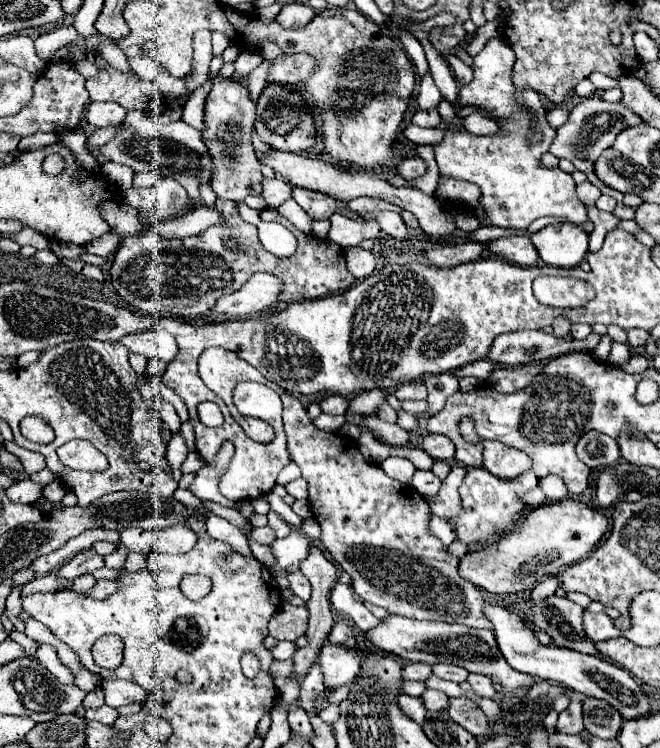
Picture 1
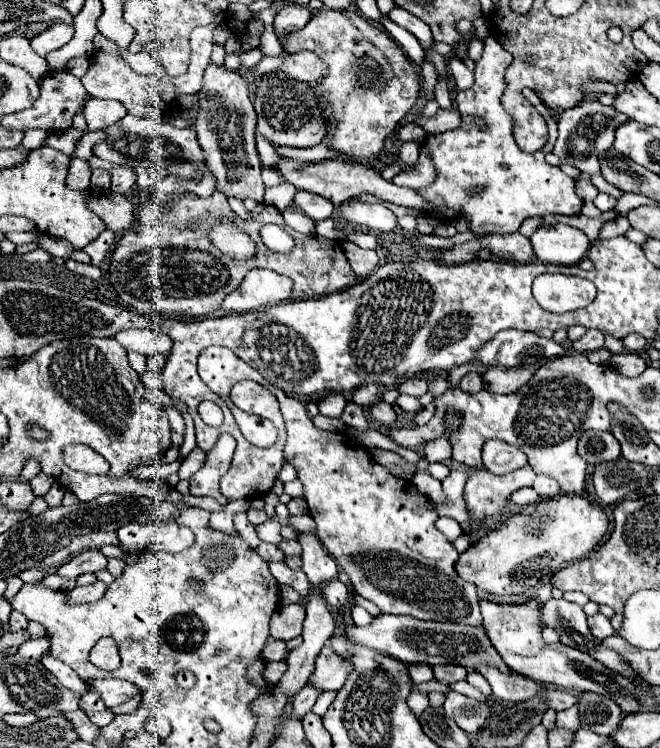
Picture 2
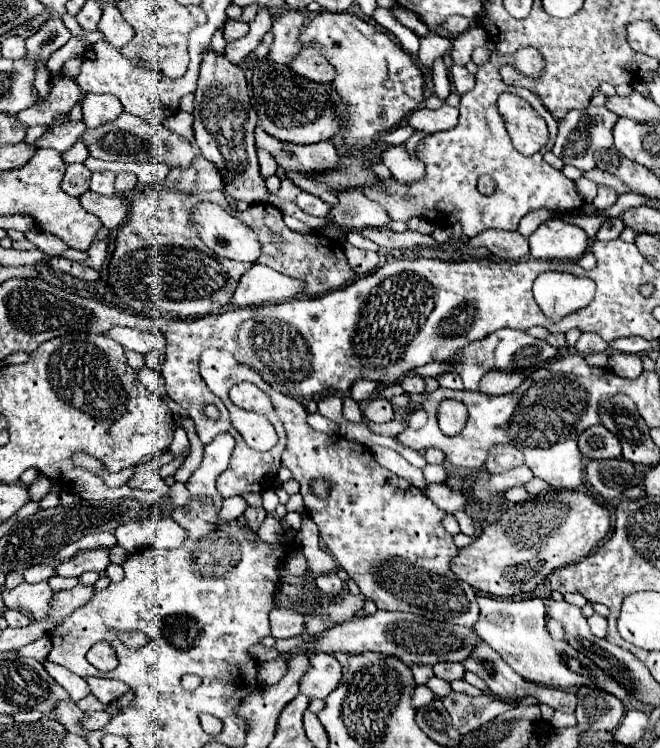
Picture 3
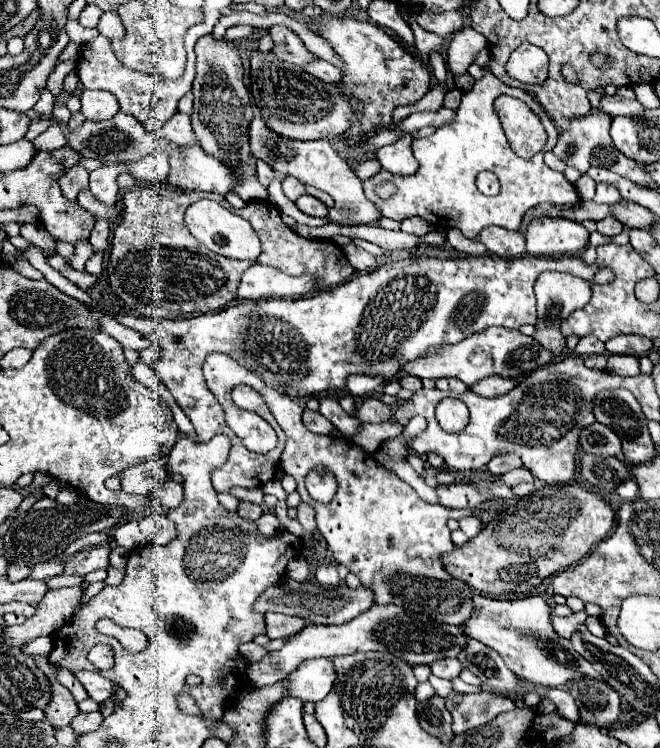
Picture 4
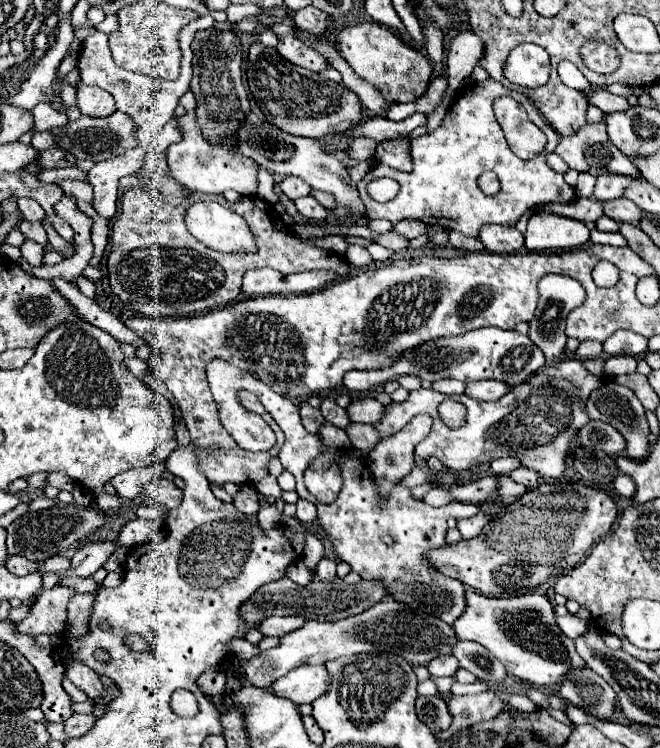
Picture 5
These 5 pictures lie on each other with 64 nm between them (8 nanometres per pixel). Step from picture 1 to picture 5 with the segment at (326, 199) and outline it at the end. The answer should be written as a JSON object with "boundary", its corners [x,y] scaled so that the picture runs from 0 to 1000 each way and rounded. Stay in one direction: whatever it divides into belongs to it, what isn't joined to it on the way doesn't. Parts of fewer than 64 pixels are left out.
{"boundary":[[[473,262],[452,265],[445,273],[448,273],[448,281],[470,294],[494,294],[497,291],[497,281],[485,270],[479,270]]]}

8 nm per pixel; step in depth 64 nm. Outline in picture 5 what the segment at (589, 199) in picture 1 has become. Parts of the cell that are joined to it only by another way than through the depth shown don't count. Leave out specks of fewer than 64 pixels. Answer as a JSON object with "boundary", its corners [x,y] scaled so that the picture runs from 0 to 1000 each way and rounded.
{"boundary":[[[882,230],[876,235],[876,246],[873,246],[873,262],[879,265],[894,265],[900,257],[900,243],[903,238],[894,230]]]}

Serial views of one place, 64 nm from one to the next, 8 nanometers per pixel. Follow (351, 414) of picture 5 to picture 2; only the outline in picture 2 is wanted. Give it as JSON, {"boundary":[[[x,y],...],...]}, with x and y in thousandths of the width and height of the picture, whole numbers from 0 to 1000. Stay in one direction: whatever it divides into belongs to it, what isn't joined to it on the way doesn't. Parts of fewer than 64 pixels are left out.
{"boundary":[[[573,535],[573,537],[567,537],[567,540],[561,543],[561,556],[564,556],[564,561],[570,561],[573,567],[585,567],[585,570],[591,570],[591,567],[600,561],[597,545],[594,545],[588,537],[582,537],[582,535]]]}

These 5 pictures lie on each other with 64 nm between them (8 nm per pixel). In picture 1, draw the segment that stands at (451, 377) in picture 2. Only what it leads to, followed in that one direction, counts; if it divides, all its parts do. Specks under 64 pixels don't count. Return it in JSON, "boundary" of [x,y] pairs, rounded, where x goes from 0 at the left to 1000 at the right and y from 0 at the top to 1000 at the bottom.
{"boundary":[[[727,481],[727,484],[715,484],[715,487],[703,489],[703,492],[694,492],[694,495],[688,497],[688,503],[694,503],[694,505],[721,503],[721,505],[727,505],[727,508],[736,508],[736,503],[739,503],[745,495],[748,495],[748,484],[742,484],[742,481]]]}

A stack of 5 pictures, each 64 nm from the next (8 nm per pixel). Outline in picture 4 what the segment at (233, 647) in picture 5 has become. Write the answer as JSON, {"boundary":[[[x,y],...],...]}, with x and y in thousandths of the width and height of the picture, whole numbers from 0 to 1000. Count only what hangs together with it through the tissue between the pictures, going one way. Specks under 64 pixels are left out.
{"boundary":[[[373,858],[373,861],[364,861],[364,874],[370,877],[373,885],[388,885],[388,882],[400,880],[406,872],[400,864],[391,864],[385,858]]]}

